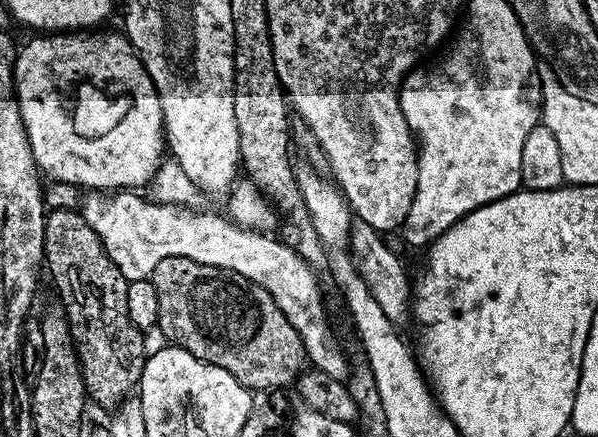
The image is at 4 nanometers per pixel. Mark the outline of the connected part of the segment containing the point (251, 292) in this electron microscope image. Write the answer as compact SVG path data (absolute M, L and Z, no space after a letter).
M188 257L162 259L162 263L154 267L150 280L158 291L158 324L173 346L190 351L199 361L230 371L249 391L284 389L304 372L306 356L298 331L294 331L290 319L282 313L282 307L274 303L270 291L258 287L258 283L249 283L242 275L216 265L194 263Z

